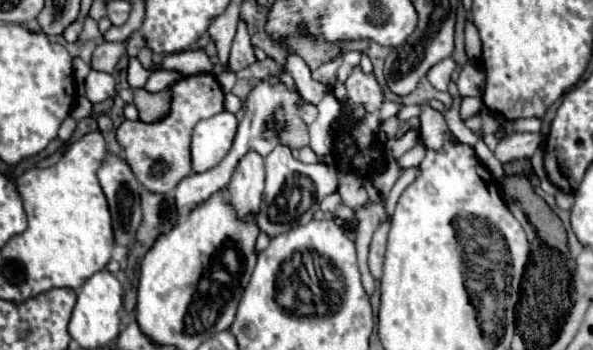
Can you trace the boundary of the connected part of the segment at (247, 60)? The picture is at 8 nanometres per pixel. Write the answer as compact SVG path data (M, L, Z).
M238 23L238 33L236 33L236 39L234 39L232 51L230 51L228 69L236 73L238 69L248 67L252 63L256 63L256 57L254 57L254 49L252 49L252 43L250 43L250 35L246 31L246 25Z

